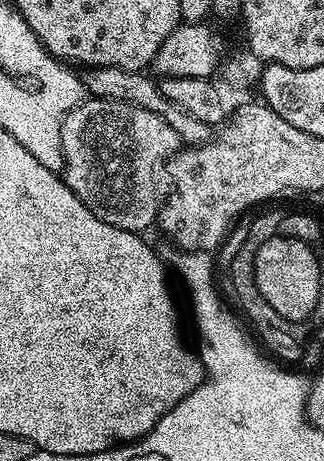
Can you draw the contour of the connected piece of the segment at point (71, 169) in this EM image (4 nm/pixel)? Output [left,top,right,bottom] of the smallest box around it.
[62,98,180,233]

